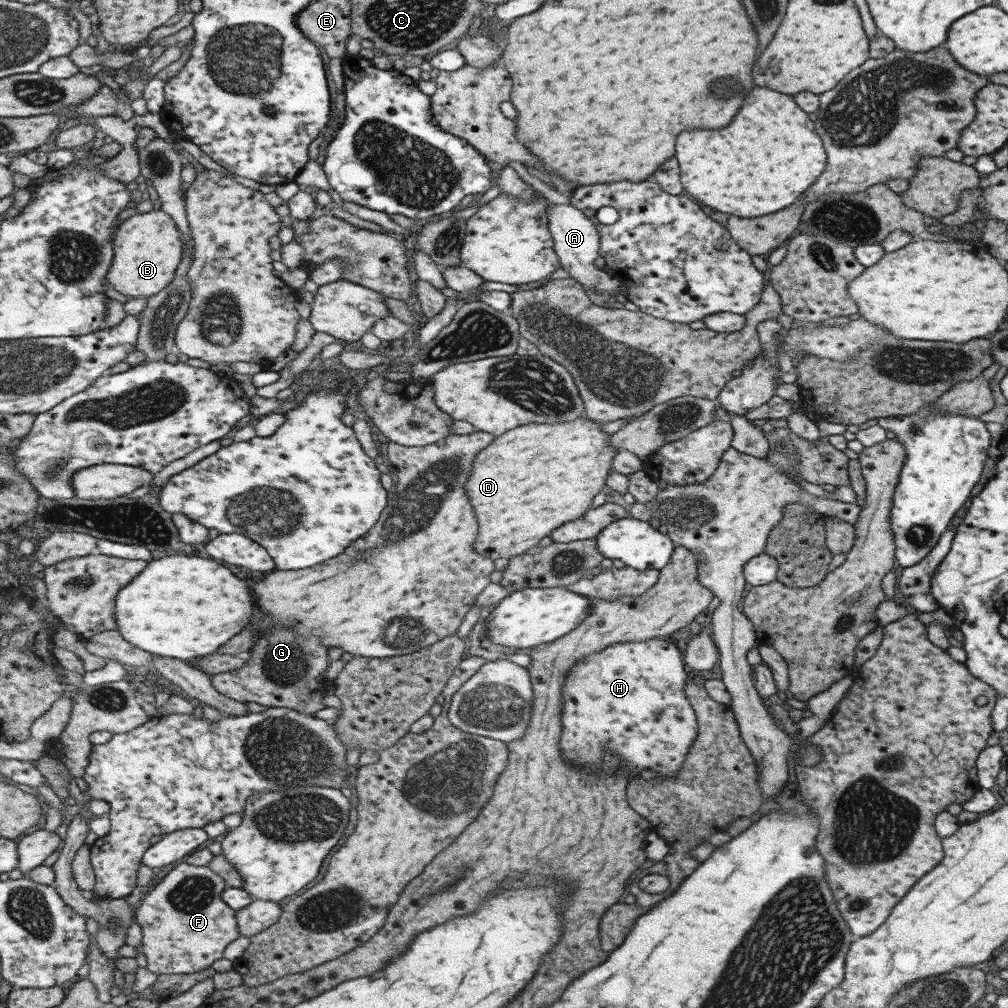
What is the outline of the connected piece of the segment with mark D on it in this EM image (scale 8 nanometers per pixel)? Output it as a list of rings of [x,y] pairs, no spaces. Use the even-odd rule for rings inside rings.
[[[582,413],[580,418],[570,420],[569,422],[556,422],[555,424],[537,424],[529,423],[523,426],[516,426],[511,430],[503,432],[485,447],[479,451],[471,463],[471,470],[468,472],[468,477],[465,483],[463,483],[463,490],[469,498],[469,504],[471,505],[473,514],[476,518],[477,523],[477,538],[473,541],[473,551],[477,555],[490,559],[491,561],[503,558],[511,559],[513,556],[518,556],[529,550],[529,548],[537,546],[538,542],[545,536],[548,536],[552,530],[555,530],[558,526],[579,518],[591,504],[591,499],[597,492],[603,488],[605,484],[606,475],[609,474],[611,468],[611,461],[613,455],[617,452],[614,446],[610,445],[608,438],[610,435],[599,431],[601,422],[593,422],[586,418],[586,415]]]

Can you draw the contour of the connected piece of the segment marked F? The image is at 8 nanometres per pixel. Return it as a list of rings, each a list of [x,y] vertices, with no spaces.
[[[182,862],[146,893],[137,905],[136,923],[142,928],[144,939],[141,952],[146,956],[147,967],[152,973],[156,975],[198,973],[211,968],[213,962],[223,958],[225,948],[241,935],[238,911],[231,908],[222,897],[227,887],[229,886],[226,880],[214,869]]]

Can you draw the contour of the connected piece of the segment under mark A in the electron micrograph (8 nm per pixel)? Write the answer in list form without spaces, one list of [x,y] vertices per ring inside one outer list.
[[[565,204],[549,205],[546,216],[548,216],[547,230],[552,238],[552,248],[560,266],[569,273],[569,277],[576,280],[594,301],[616,293],[619,290],[618,280],[611,278],[607,271],[593,267],[593,261],[598,256],[599,241],[592,222],[580,210]]]

